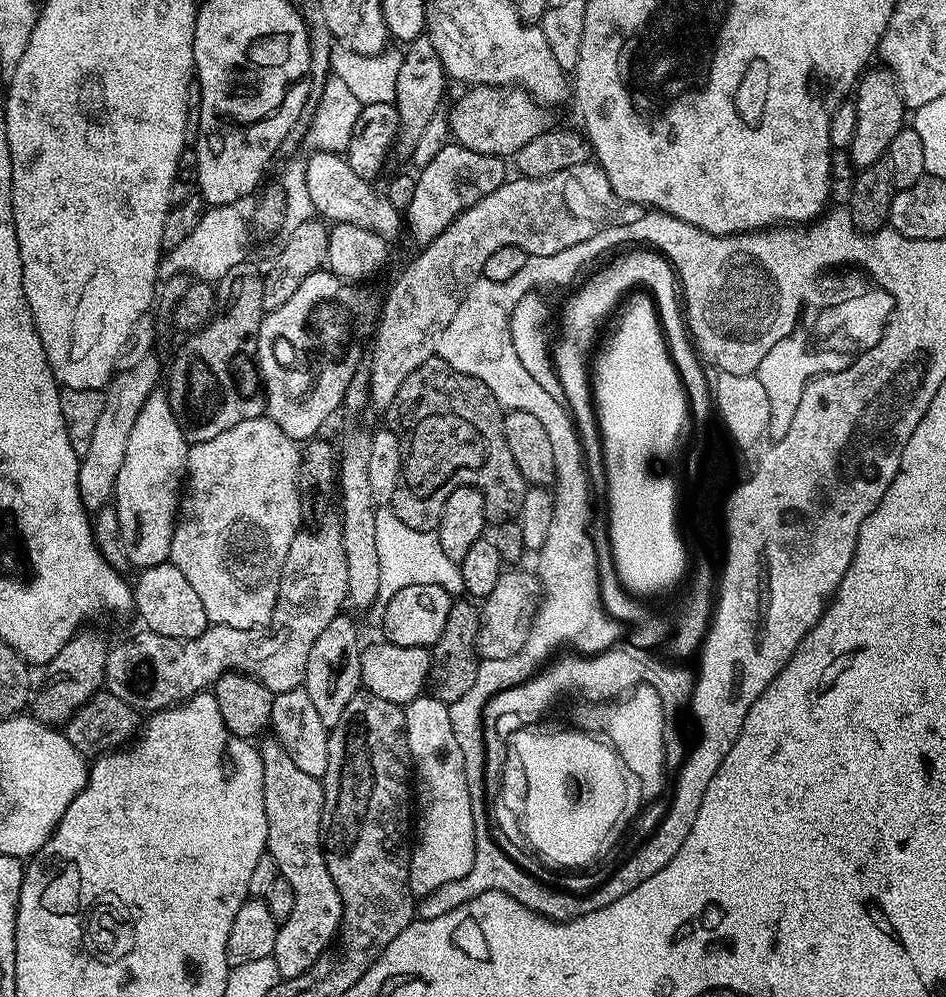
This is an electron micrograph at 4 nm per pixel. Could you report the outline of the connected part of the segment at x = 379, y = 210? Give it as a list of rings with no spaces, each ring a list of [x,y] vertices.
[[[313,151],[304,165],[306,186],[309,187],[310,198],[313,199],[315,211],[325,221],[340,224],[357,224],[363,228],[371,228],[380,236],[393,238],[402,232],[402,216],[392,207],[387,195],[375,192],[367,179],[361,178],[350,170],[347,159],[335,152]]]

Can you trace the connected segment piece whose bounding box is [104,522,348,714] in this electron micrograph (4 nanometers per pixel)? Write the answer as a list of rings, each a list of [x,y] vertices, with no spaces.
[[[339,523],[324,524],[313,532],[301,530],[290,542],[290,551],[286,554],[284,569],[280,575],[278,598],[272,620],[263,628],[235,628],[221,624],[209,624],[208,629],[198,638],[166,638],[147,630],[139,630],[129,640],[121,642],[108,653],[105,664],[104,684],[107,691],[113,692],[122,702],[135,706],[145,713],[159,712],[162,708],[171,708],[173,704],[182,704],[199,692],[211,689],[219,676],[227,672],[241,672],[262,682],[271,692],[285,692],[301,687],[306,674],[306,658],[310,658],[310,649],[318,639],[318,634],[326,630],[329,622],[341,615],[343,604],[348,600],[348,575],[346,574],[346,550],[342,544],[343,534]]]

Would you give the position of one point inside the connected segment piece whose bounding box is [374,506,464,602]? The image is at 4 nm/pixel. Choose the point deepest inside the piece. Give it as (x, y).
(406, 557)

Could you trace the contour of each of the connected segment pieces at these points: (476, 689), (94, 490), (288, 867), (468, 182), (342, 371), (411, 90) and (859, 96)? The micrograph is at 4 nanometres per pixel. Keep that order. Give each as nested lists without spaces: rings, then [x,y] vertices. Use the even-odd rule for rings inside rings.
[[[574,440],[574,470],[576,470],[576,484],[554,485],[554,519],[550,521],[550,532],[546,534],[546,542],[538,549],[540,556],[540,606],[535,609],[530,620],[530,627],[536,632],[536,644],[527,639],[521,643],[519,649],[512,653],[507,660],[484,660],[477,667],[474,686],[458,698],[450,706],[466,706],[466,708],[480,708],[484,700],[488,700],[488,692],[496,692],[496,688],[504,688],[504,684],[512,684],[512,680],[525,680],[532,672],[532,664],[552,648],[552,644],[560,644],[560,640],[576,640],[580,648],[604,648],[607,640],[616,636],[616,620],[608,620],[604,612],[600,612],[600,600],[596,600],[596,568],[592,568],[592,544],[588,544],[588,536],[584,536],[584,524],[588,524],[588,500],[584,500],[584,472],[580,472],[580,452],[576,452]],[[550,610],[558,610],[560,620],[549,618]]]
[[[156,354],[147,356],[142,358],[142,362],[138,362],[138,366],[130,366],[117,371],[103,389],[104,405],[102,406],[102,415],[99,416],[98,423],[96,423],[90,447],[86,449],[86,454],[80,457],[80,469],[78,470],[78,490],[85,509],[95,510],[105,507],[116,491],[118,470],[122,470],[122,458],[126,458],[126,441],[130,438],[130,430],[134,430],[134,422],[138,419],[142,406],[146,406],[146,398],[150,398],[150,394],[157,391],[159,384],[156,383],[159,380],[161,383],[162,380],[162,368],[160,372],[158,356]]]
[[[275,738],[261,739],[258,744],[260,761],[262,762],[262,786],[264,787],[264,809],[268,819],[267,855],[274,858],[279,876],[290,882],[290,890],[294,890],[294,910],[276,929],[272,961],[278,966],[281,977],[289,980],[314,966],[318,957],[325,955],[333,947],[337,939],[340,923],[344,917],[344,903],[338,894],[338,886],[334,886],[334,878],[330,878],[330,870],[326,866],[324,845],[320,823],[324,809],[324,786],[317,777],[298,770],[298,766],[290,759],[290,754],[282,750]]]
[[[449,142],[444,149],[439,150],[429,165],[419,169],[414,198],[406,209],[406,232],[412,235],[416,246],[434,242],[434,238],[438,238],[438,234],[442,234],[446,226],[450,226],[450,222],[454,222],[470,206],[494,190],[503,188],[506,179],[504,164],[505,161],[499,156],[478,154],[455,142]]]
[[[321,270],[310,274],[310,278],[306,278],[306,282],[302,282],[302,286],[298,286],[298,291],[290,297],[283,306],[278,306],[278,310],[267,313],[262,322],[262,326],[258,330],[258,342],[256,343],[256,362],[260,370],[260,378],[264,390],[264,398],[266,401],[266,416],[278,426],[278,430],[282,430],[282,434],[286,434],[286,438],[297,442],[307,442],[321,435],[320,427],[335,414],[341,411],[344,403],[344,395],[350,386],[350,382],[356,371],[361,367],[360,355],[365,355],[364,335],[369,335],[370,329],[374,324],[374,308],[372,312],[372,300],[363,292],[361,285],[356,282],[349,282],[334,275],[331,270]]]
[[[421,34],[416,40],[406,44],[404,57],[397,63],[396,113],[400,119],[400,131],[394,141],[395,147],[400,147],[404,158],[411,157],[418,142],[419,135],[425,129],[430,118],[441,109],[440,102],[444,98],[444,80],[446,73],[438,58],[438,50],[434,50],[434,42],[426,34]]]
[[[876,66],[861,75],[854,89],[854,103],[858,122],[855,123],[854,138],[846,150],[846,156],[852,159],[853,169],[859,170],[874,166],[888,155],[890,142],[894,142],[894,134],[905,127],[906,109],[900,91],[896,89],[896,79],[883,66]]]

